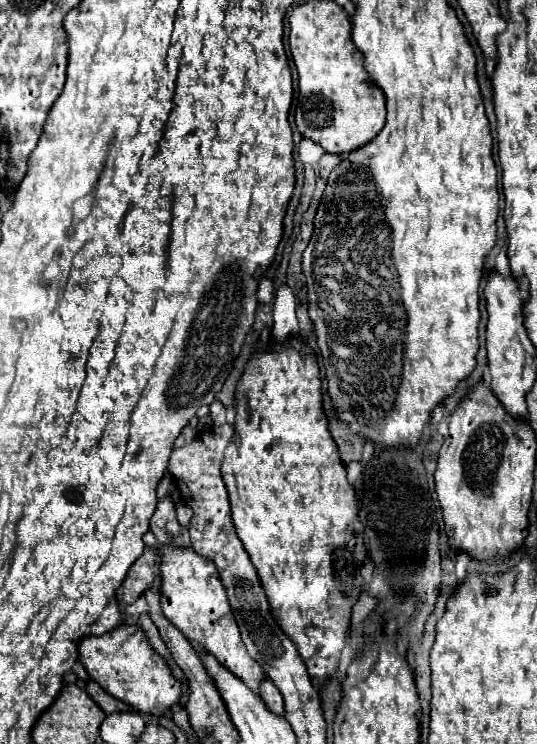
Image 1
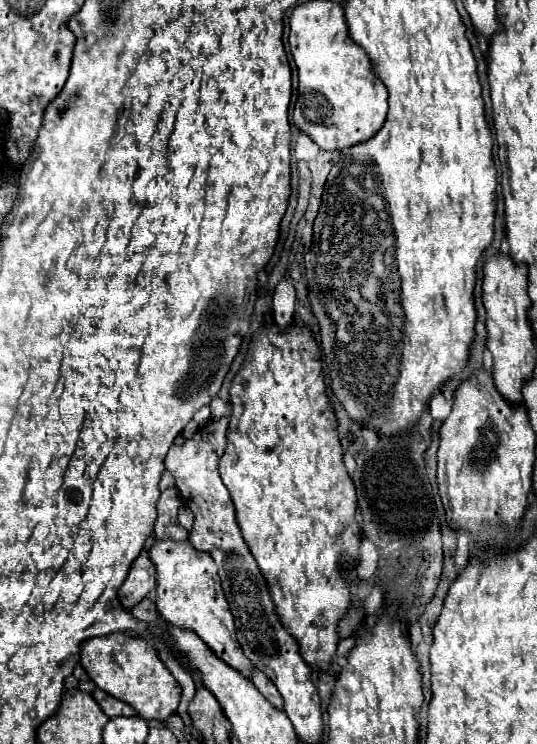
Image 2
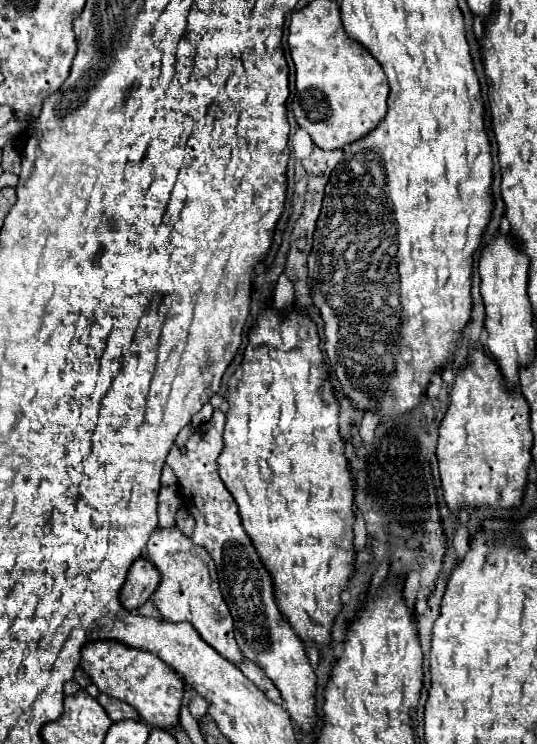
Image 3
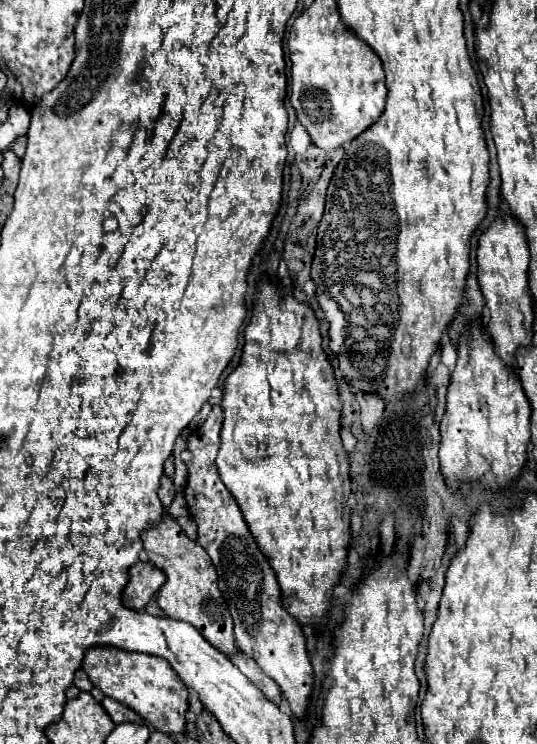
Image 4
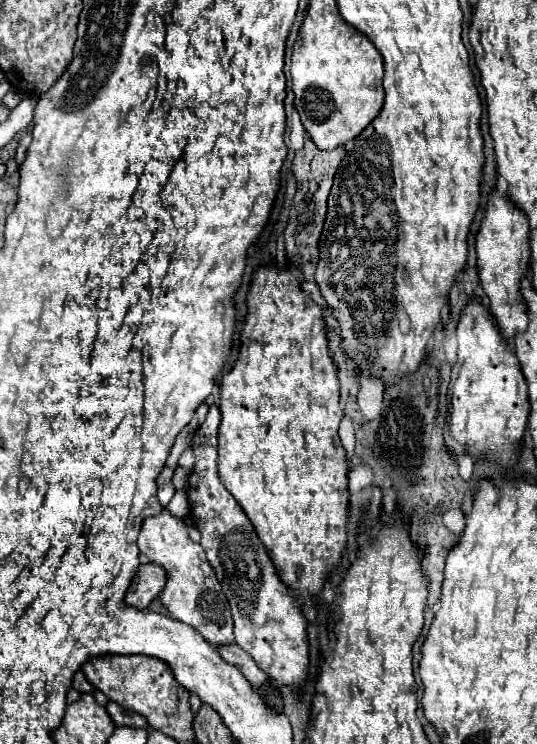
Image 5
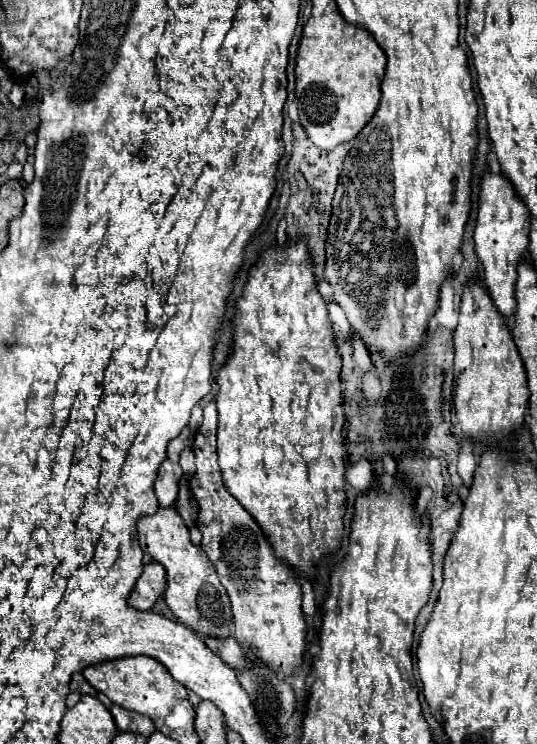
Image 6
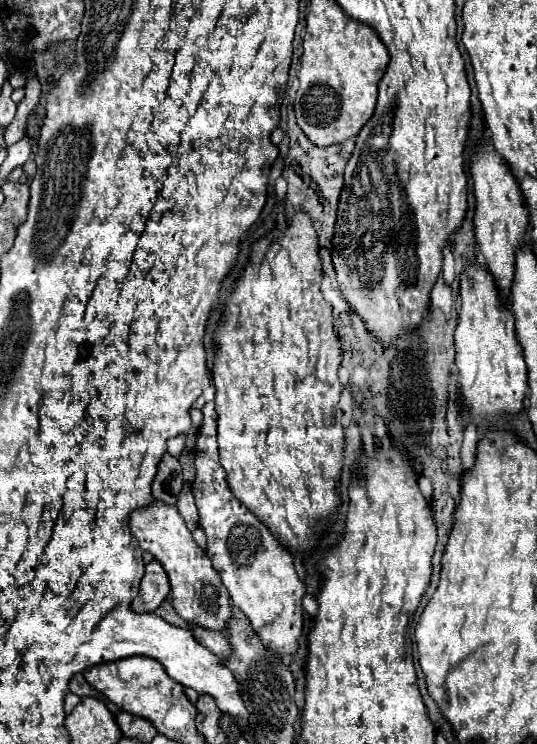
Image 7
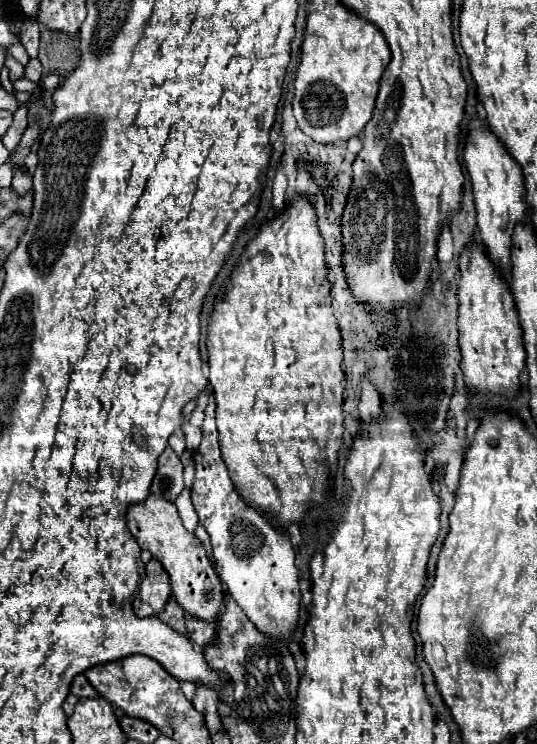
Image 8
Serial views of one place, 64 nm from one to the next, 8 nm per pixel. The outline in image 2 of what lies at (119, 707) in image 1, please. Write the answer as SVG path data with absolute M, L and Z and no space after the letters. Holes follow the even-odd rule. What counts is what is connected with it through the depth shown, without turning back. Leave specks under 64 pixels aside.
M94 688L92 696L100 704L100 708L106 712L108 718L112 718L112 716L134 716L136 714L136 710L130 704L126 704L126 702L122 702L122 700L110 696L110 694L106 694L100 688Z

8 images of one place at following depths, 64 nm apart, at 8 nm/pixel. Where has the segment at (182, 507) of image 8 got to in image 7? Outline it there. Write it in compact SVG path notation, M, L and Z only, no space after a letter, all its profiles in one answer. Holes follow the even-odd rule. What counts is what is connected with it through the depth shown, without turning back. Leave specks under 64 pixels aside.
M185 484L183 486L180 494L178 495L176 506L188 529L190 531L195 530L199 526L199 516L190 485Z

